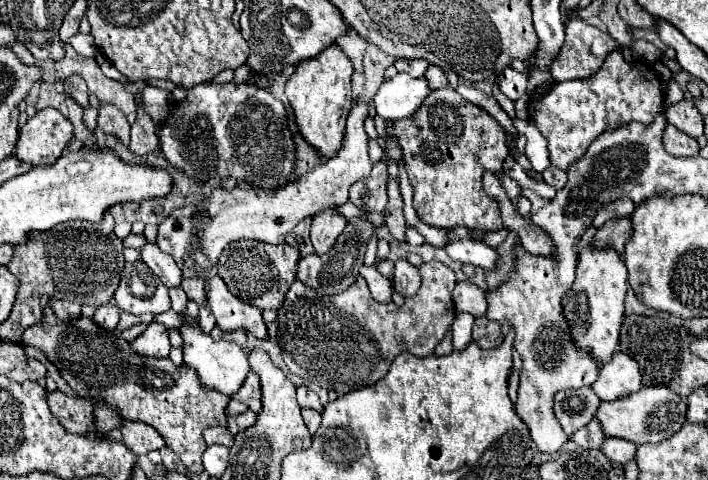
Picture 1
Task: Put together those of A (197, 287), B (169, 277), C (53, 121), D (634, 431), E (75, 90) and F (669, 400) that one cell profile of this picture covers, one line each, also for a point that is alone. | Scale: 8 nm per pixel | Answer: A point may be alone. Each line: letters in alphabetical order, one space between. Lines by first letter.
A
B
C
D F
E

